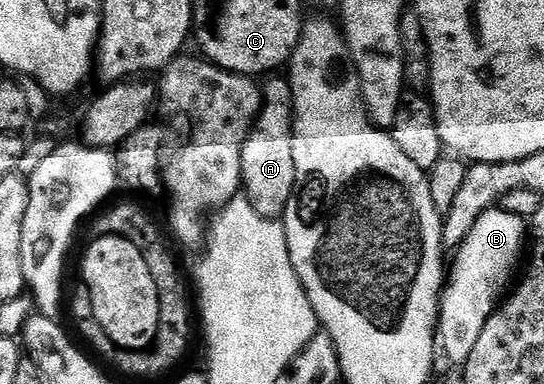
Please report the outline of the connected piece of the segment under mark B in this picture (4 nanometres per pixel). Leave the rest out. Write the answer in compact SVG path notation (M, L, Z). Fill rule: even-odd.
M492 209L477 217L473 229L454 252L455 260L452 263L450 260L443 294L439 296L437 347L442 358L444 355L456 365L466 363L469 353L473 353L473 345L477 345L477 337L481 337L481 329L485 329L485 321L489 321L496 307L508 294L516 278L515 270L518 267L520 270L528 239L528 220L513 213Z

